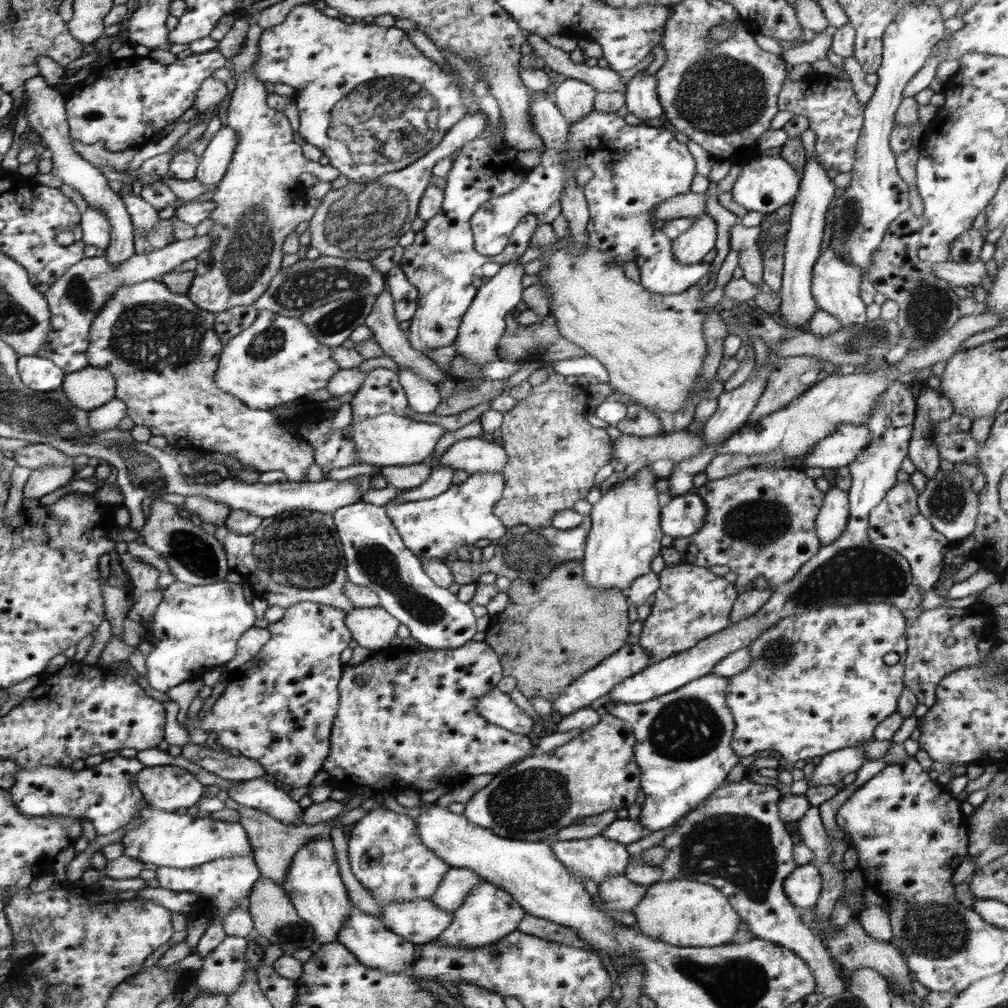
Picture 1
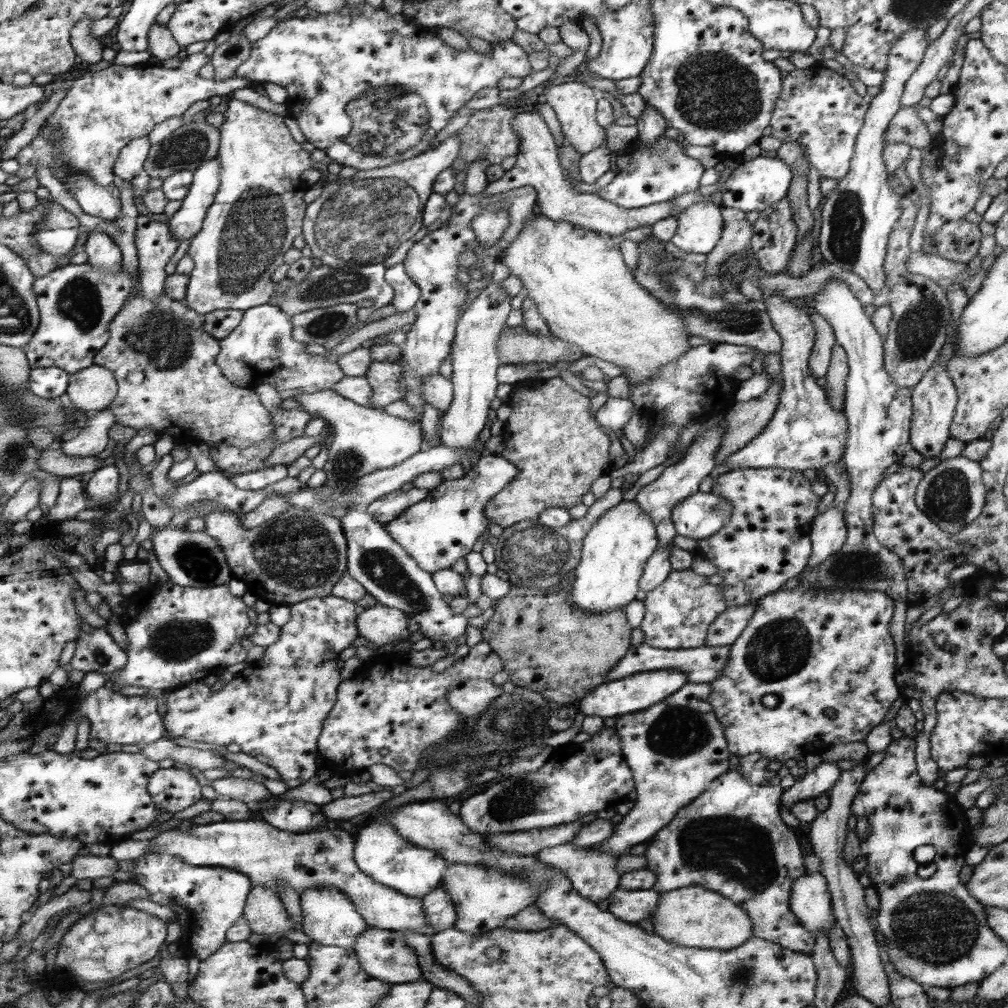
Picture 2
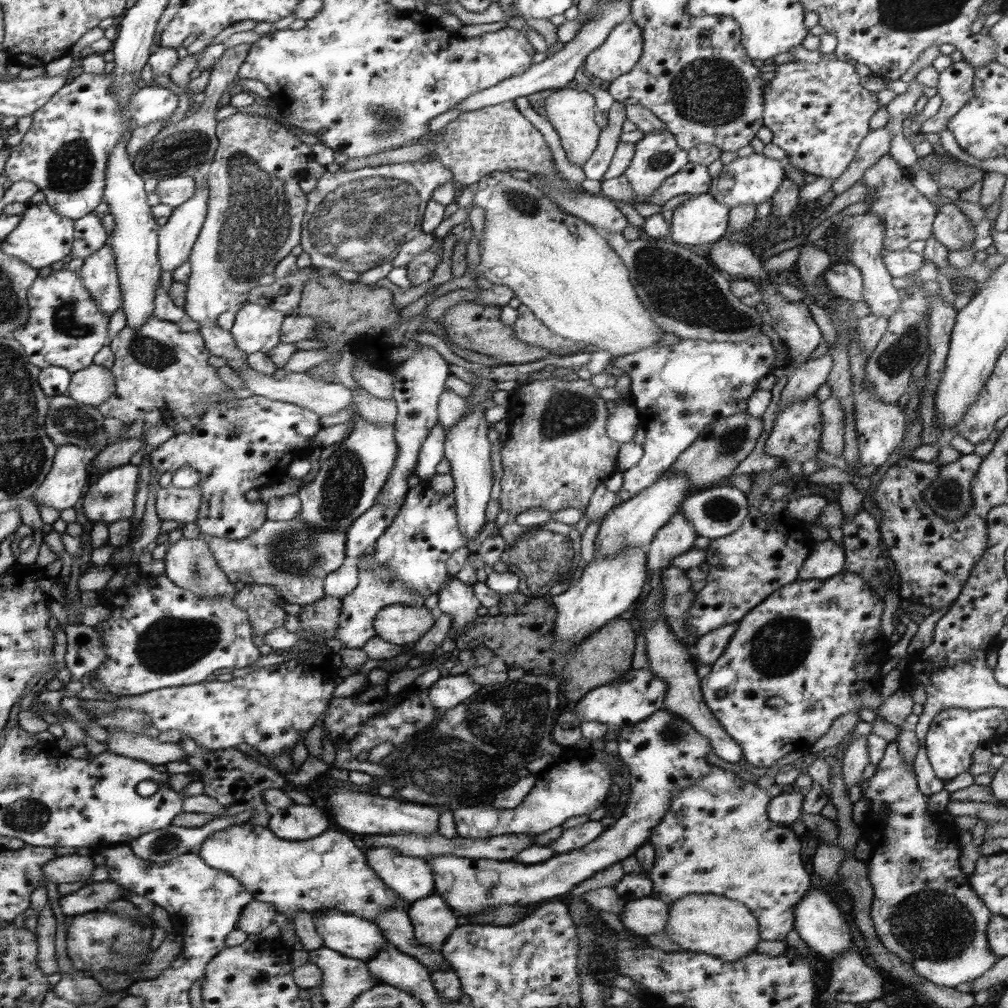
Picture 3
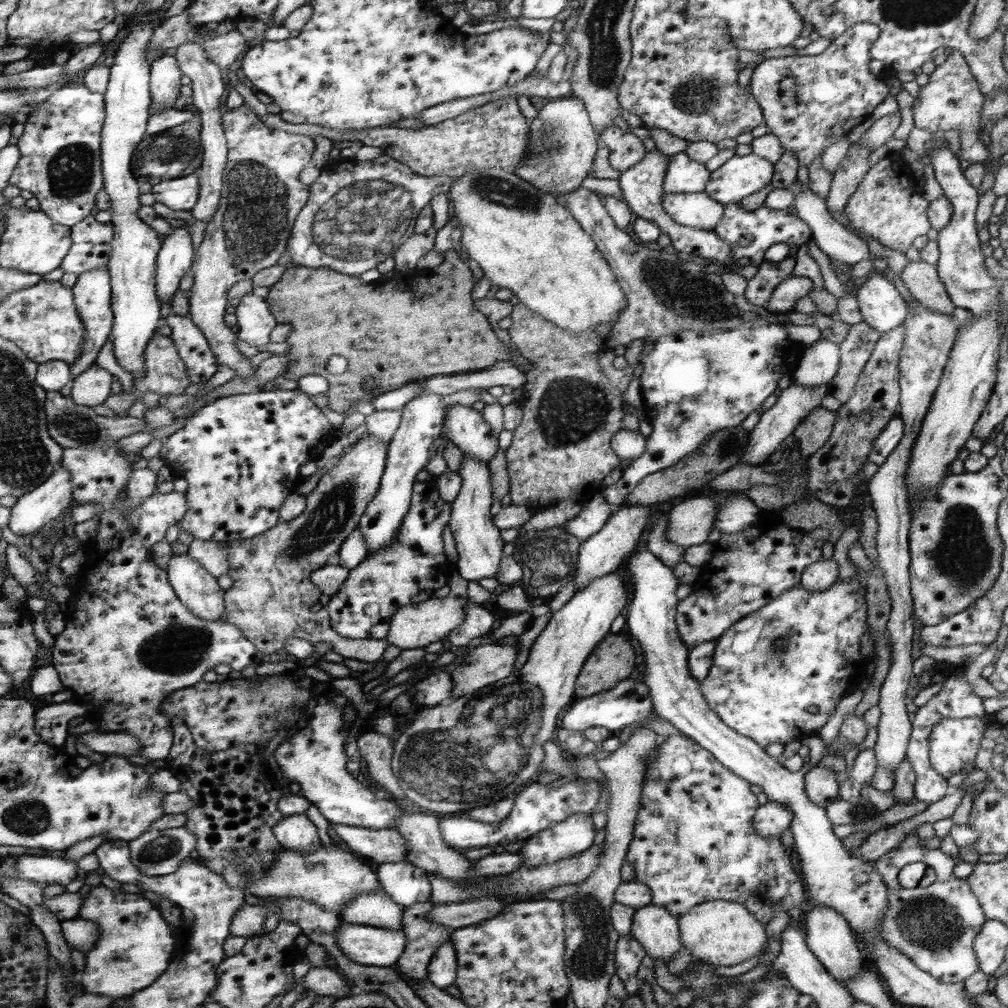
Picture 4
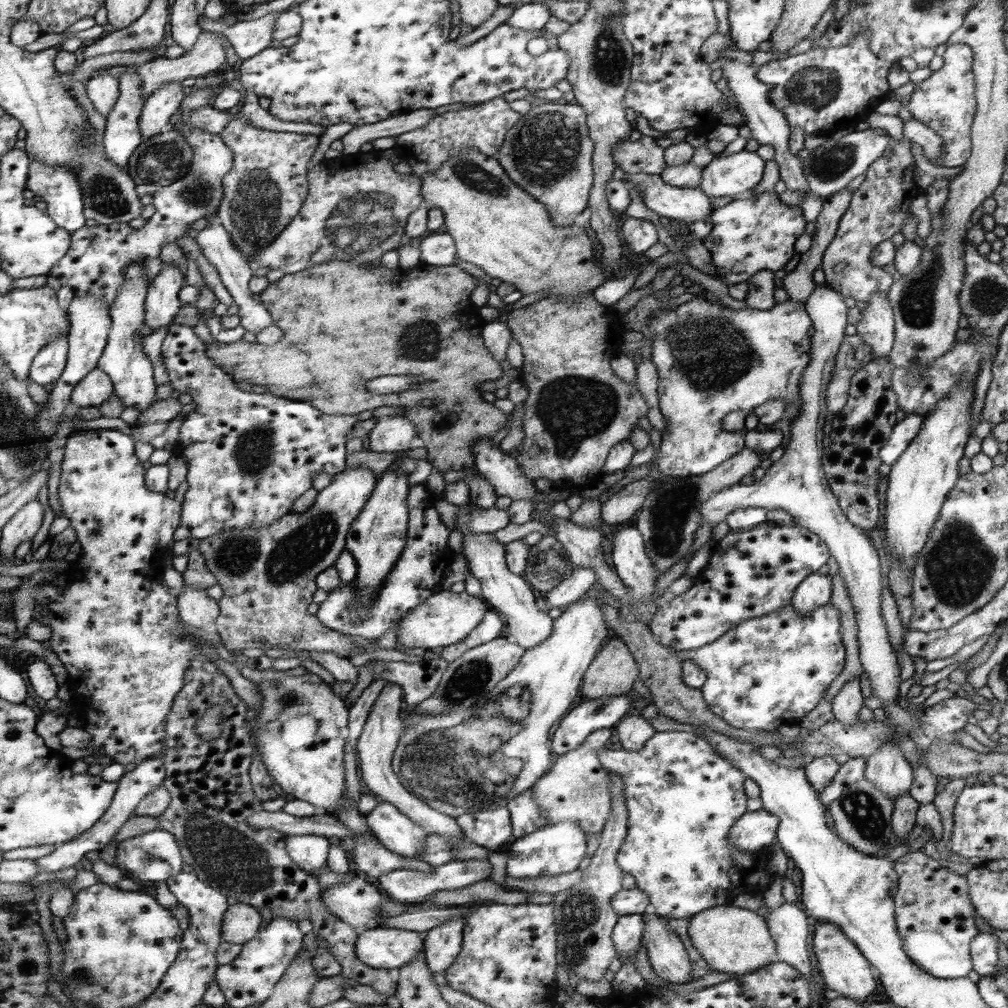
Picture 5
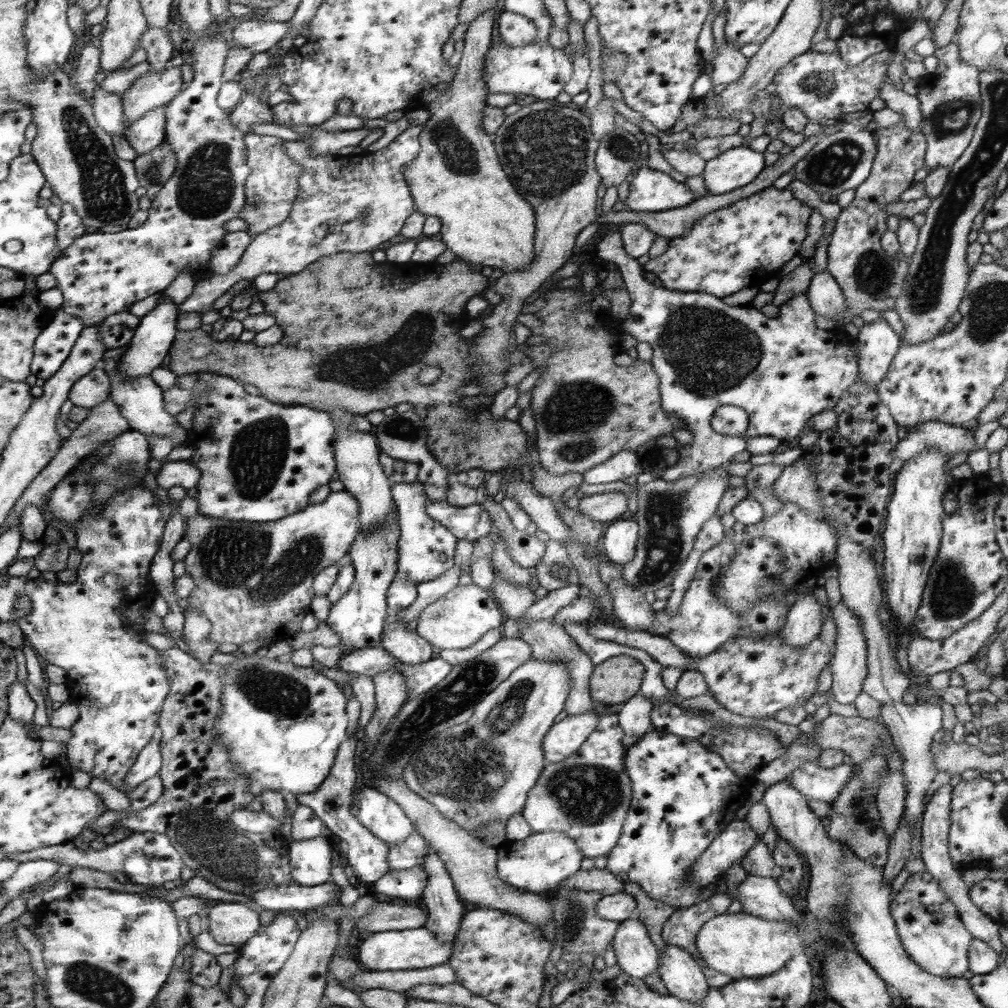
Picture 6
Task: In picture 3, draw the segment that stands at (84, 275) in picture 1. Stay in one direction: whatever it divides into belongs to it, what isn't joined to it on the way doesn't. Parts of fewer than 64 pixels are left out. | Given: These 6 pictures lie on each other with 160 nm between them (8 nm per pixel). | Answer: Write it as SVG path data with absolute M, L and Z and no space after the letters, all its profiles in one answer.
M62 268L48 276L38 275L28 290L29 320L11 337L21 343L29 361L42 370L60 366L70 371L82 371L94 364L94 356L111 341L108 337L110 317L99 307L85 287L79 272Z

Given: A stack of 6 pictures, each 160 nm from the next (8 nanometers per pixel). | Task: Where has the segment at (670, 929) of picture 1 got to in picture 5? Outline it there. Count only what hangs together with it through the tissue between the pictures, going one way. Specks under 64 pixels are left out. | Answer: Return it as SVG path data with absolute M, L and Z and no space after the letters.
M730 903L717 905L692 917L688 923L687 933L693 947L716 972L732 975L750 974L779 961L776 940L770 934L764 917Z

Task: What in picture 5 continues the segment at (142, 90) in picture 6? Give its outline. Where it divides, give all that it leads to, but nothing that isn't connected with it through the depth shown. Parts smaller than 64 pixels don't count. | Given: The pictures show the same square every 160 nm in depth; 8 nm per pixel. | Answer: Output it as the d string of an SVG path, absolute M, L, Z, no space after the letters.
M202 31L193 44L193 47L184 55L169 59L163 55L158 56L156 59L147 62L146 64L133 65L141 76L143 88L145 89L145 96L148 98L154 90L160 88L162 85L168 83L180 84L186 78L198 78L198 76L206 76L210 72L219 70L226 62L226 49L222 45L222 39L219 33L213 31Z

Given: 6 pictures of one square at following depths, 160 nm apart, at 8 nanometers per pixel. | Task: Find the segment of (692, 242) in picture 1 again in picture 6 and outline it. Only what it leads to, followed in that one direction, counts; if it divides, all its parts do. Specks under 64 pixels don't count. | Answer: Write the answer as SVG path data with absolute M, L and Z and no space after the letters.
M645 164L629 178L628 197L624 201L618 200L611 211L618 212L628 206L630 211L664 212L682 208L696 198L686 183Z

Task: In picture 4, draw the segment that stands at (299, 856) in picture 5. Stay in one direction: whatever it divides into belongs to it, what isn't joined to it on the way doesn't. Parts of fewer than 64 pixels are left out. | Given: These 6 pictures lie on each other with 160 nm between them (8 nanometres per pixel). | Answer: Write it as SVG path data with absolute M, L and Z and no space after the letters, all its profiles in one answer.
M306 813L285 816L277 824L274 834L282 847L302 856L308 856L323 846L318 836L318 828Z

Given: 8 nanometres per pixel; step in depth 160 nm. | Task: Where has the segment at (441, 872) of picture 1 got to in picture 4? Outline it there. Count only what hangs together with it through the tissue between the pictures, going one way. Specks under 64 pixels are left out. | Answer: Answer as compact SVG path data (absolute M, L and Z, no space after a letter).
M410 862L380 863L377 877L392 901L404 908L432 900L432 882L428 874Z

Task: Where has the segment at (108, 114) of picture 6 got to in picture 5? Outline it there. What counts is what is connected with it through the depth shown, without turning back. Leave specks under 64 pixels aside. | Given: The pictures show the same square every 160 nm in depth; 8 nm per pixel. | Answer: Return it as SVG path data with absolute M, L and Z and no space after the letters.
M101 70L86 82L85 88L94 108L106 116L116 104L119 95L119 79L108 74L106 70Z

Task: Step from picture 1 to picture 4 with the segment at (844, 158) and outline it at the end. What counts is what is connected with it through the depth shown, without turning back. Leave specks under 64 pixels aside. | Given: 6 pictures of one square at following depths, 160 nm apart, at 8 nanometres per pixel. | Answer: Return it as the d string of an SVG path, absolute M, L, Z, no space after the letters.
M857 23L854 24L854 27L848 28L846 32L837 36L829 47L818 55L793 55L788 57L767 58L758 63L758 66L753 69L749 85L751 93L754 95L754 98L758 101L760 108L763 110L765 125L774 136L778 137L783 150L786 149L796 155L796 159L799 161L799 166L810 166L812 161L816 157L822 155L829 146L832 146L832 144L841 138L847 138L852 128L858 126L861 122L864 122L864 120L869 118L872 111L890 94L890 86L886 85L884 80L879 79L878 76L871 73L870 66L868 65L872 60L872 57L870 56L871 46L874 44L874 41L878 38L879 34L880 29L876 25Z

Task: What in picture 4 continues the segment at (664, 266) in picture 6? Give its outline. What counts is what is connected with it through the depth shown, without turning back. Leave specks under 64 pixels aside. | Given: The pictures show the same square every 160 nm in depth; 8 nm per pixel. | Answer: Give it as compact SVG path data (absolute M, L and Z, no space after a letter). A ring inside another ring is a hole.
M738 202L725 205L724 214L713 231L731 248L731 255L735 258L735 262L740 261L753 266L760 266L764 262L764 252L772 244L784 242L791 247L793 253L804 242L811 239L811 228L798 218L792 209L772 210L762 205L754 210L746 210ZM746 234L752 236L752 242L742 246L740 238L744 238Z

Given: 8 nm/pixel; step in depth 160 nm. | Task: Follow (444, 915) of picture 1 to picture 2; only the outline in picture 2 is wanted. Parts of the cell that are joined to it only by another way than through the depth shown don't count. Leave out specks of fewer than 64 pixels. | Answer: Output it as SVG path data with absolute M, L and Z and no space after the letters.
M262 818L255 820L224 820L203 825L192 825L188 832L182 832L179 827L160 832L152 838L152 851L164 855L180 857L188 865L200 867L222 867L234 870L234 872L245 873L254 885L268 885L278 890L280 885L288 884L296 892L309 891L312 887L336 887L342 890L350 898L357 908L357 912L367 921L370 927L397 933L433 935L435 930L425 920L424 906L418 898L404 896L393 888L384 884L378 884L372 877L368 877L358 866L355 850L356 842L352 832L345 829L326 829L324 831L312 831L308 833L292 833L274 828Z

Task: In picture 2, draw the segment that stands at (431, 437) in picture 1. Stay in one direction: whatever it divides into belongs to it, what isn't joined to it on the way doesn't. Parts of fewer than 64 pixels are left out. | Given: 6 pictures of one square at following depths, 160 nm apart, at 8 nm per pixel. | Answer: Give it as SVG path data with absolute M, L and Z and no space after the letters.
M332 389L296 393L292 399L306 412L315 413L334 433L334 440L328 448L328 461L323 468L328 474L327 481L316 490L330 488L336 492L348 492L352 484L356 484L355 481L364 475L396 467L425 448L424 433L418 423L390 416L376 408L358 405L334 393Z

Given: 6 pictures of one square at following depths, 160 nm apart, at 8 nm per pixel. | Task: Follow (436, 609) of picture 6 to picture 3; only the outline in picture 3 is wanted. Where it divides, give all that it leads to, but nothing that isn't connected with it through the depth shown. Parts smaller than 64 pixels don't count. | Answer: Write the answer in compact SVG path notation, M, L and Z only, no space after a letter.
M393 604L384 608L374 620L376 636L392 644L407 645L423 639L434 628L437 610Z

